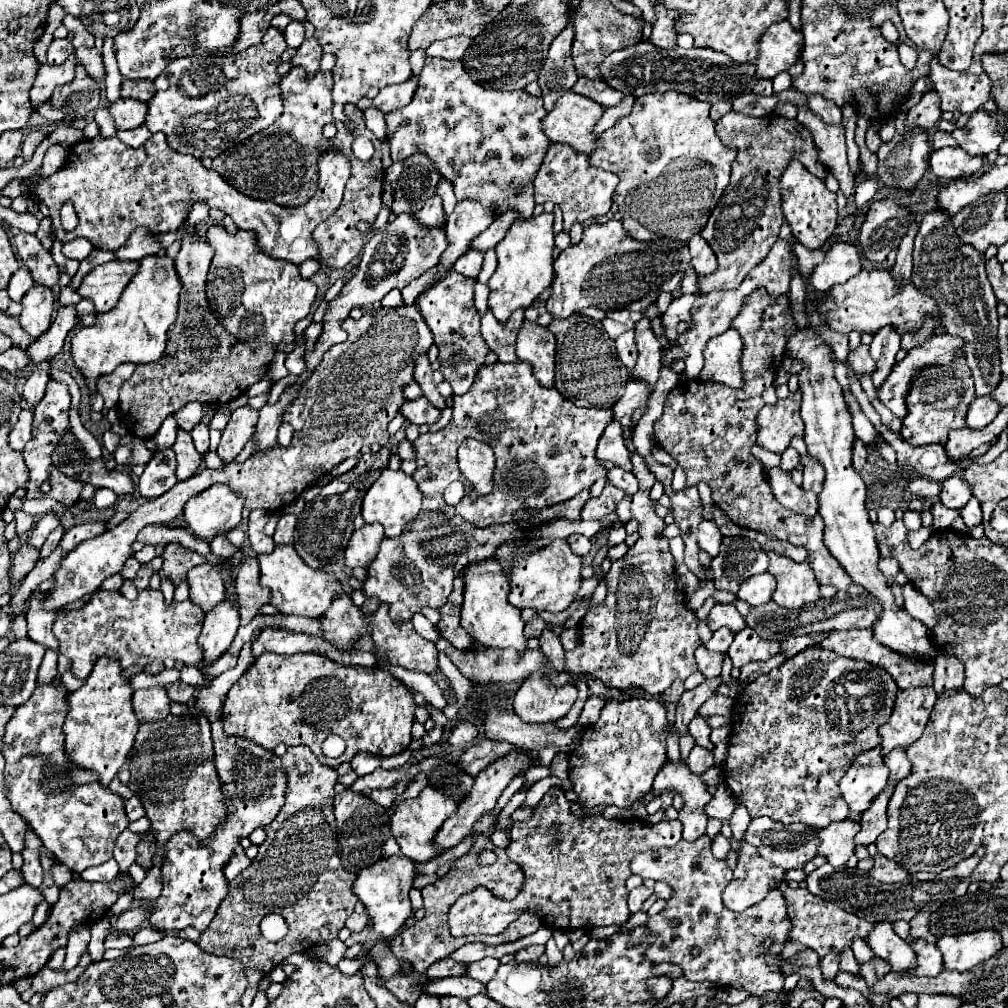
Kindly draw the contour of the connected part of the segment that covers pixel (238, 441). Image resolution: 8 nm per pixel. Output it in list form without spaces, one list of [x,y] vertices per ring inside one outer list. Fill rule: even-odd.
[[[240,406],[232,412],[230,422],[224,428],[222,440],[218,444],[218,456],[224,462],[232,462],[242,452],[242,448],[254,434],[256,418],[258,418],[258,410],[252,410],[250,406]]]

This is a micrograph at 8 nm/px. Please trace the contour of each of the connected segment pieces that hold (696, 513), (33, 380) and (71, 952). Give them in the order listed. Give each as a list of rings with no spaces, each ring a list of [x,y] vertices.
[[[696,486],[692,488],[684,488],[680,492],[668,492],[670,502],[672,502],[672,516],[676,520],[676,524],[682,530],[682,540],[686,544],[686,552],[684,552],[684,562],[686,566],[700,576],[700,564],[696,562],[696,530],[698,524],[702,522],[702,500],[700,494],[696,490]]]
[[[34,372],[34,374],[26,380],[22,396],[26,398],[26,402],[28,402],[30,406],[36,406],[36,404],[40,402],[40,398],[44,396],[44,390],[46,390],[48,380],[50,380],[50,376],[48,376],[46,372]]]
[[[78,926],[70,932],[68,946],[66,946],[66,958],[64,958],[64,970],[72,970],[78,964],[78,958],[86,950],[90,942],[90,928],[88,926]]]

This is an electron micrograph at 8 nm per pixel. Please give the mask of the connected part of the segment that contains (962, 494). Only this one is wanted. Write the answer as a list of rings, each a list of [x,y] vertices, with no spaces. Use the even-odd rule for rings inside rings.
[[[950,476],[942,482],[942,490],[940,490],[940,502],[946,508],[962,508],[968,500],[970,500],[972,492],[968,488],[968,482],[962,480],[960,476]]]

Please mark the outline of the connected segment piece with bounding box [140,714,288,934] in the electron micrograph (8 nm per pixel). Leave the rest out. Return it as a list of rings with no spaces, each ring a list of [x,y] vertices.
[[[212,714],[210,724],[214,762],[220,782],[224,786],[228,818],[224,818],[224,826],[220,826],[220,830],[216,830],[216,834],[212,834],[208,842],[196,842],[196,836],[188,834],[188,830],[176,832],[166,842],[168,854],[162,858],[160,866],[162,894],[152,902],[140,902],[140,908],[148,910],[150,914],[148,924],[164,934],[176,934],[186,926],[192,926],[200,932],[208,928],[208,922],[214,918],[216,908],[228,894],[224,864],[228,864],[228,858],[232,858],[234,848],[240,844],[240,838],[246,838],[256,828],[270,824],[284,804],[288,776],[284,772],[280,756],[256,746],[254,742],[248,742],[248,738],[224,734],[220,714]]]

